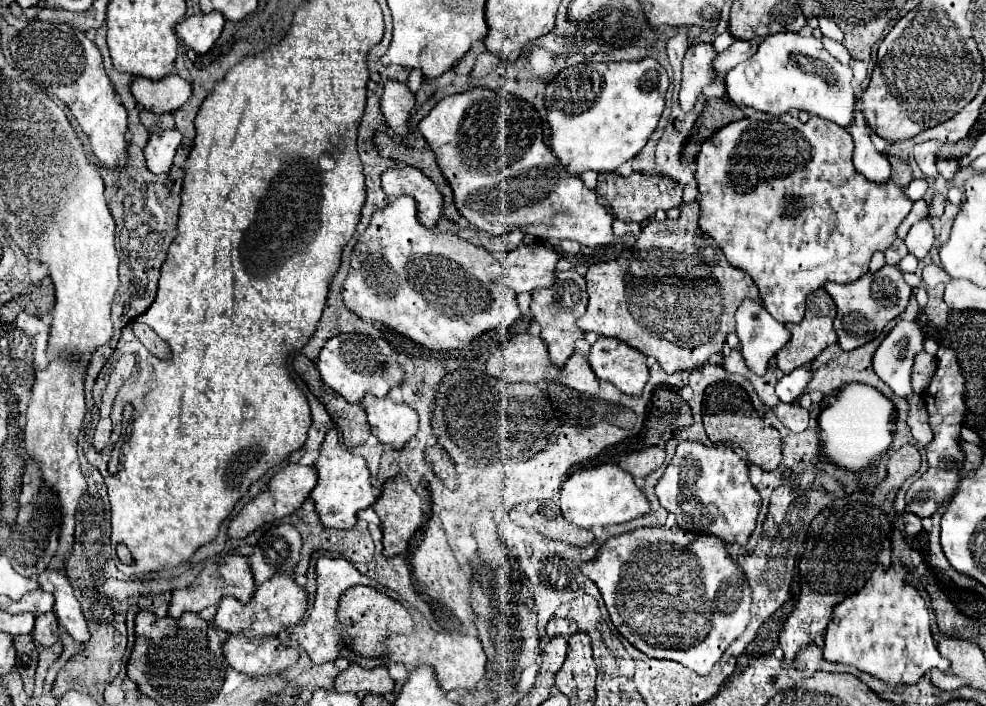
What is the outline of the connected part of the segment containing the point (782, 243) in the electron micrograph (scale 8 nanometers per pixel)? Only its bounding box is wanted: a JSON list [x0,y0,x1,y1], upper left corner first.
[695,111,913,323]

